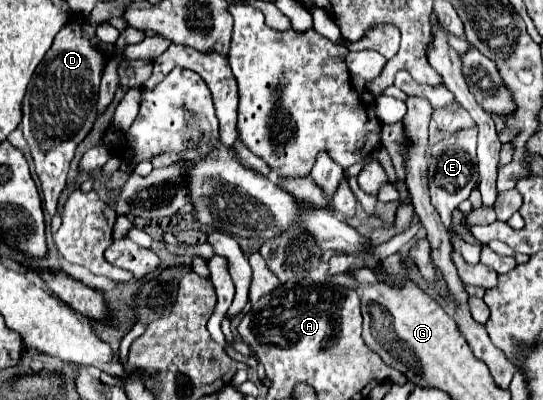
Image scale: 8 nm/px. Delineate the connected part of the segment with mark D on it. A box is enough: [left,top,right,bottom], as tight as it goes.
[20,16,104,216]

